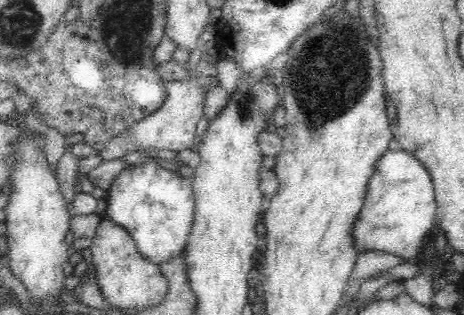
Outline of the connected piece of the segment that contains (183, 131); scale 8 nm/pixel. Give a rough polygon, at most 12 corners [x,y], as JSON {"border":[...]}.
{"border":[[215,76],[166,82],[165,102],[98,152],[185,150]]}

